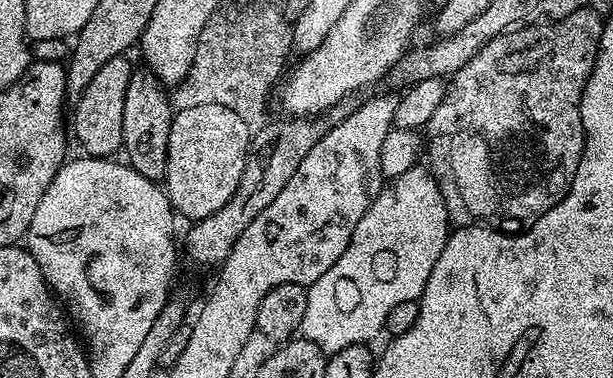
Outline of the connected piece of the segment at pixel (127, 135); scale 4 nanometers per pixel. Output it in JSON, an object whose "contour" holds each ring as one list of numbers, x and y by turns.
{"contour":[[134,69,131,73,131,80,128,81,128,89,124,97,121,150,124,154,126,153,124,155,125,162,129,163,132,169,136,169,136,173,140,173,140,177,162,181,165,180,166,170,168,169,168,133,172,129,175,108,173,106,170,107,170,99,166,96,167,88,164,84,149,69,141,70]]}

